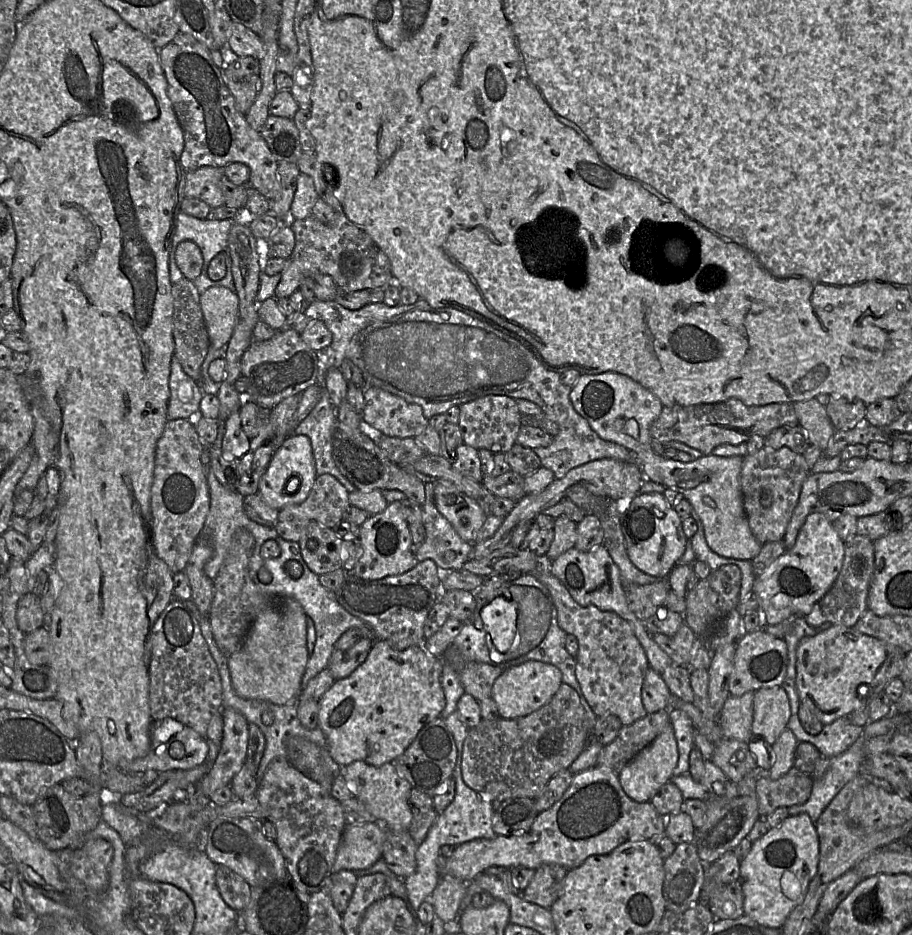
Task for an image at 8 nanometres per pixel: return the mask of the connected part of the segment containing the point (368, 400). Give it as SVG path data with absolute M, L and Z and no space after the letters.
M375 386L363 393L363 424L375 434L390 437L415 437L428 425L422 407Z

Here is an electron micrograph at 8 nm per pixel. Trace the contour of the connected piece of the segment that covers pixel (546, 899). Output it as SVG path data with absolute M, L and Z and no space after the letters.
M544 864L535 870L529 885L522 892L527 902L549 909L557 898L568 870L558 864Z

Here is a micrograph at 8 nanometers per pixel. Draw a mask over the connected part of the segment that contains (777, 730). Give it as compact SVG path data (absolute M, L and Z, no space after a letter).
M782 686L755 691L753 697L753 735L760 735L769 744L774 744L787 728L790 716L790 701Z

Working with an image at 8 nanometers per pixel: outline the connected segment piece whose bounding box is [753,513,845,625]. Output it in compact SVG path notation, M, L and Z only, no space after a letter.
M822 513L808 515L796 543L763 573L756 577L753 592L757 596L764 625L778 624L790 617L804 617L831 589L843 565L845 542L836 532L833 522Z

